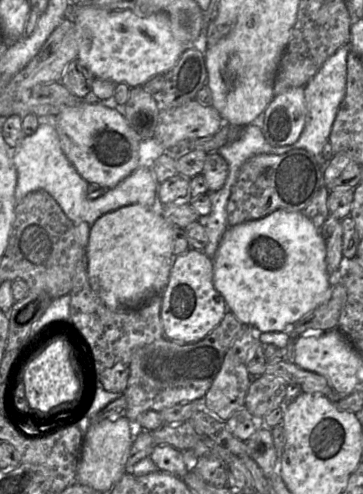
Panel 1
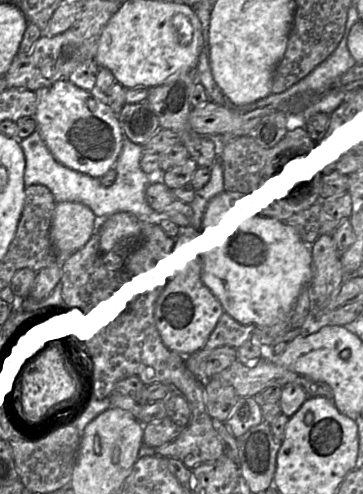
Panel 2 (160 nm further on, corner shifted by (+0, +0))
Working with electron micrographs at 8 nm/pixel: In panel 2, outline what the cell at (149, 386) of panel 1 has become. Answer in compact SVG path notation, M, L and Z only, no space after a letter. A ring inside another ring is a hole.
M224 312L202 349L213 350L220 346L238 348L251 337L254 327L240 324Z

